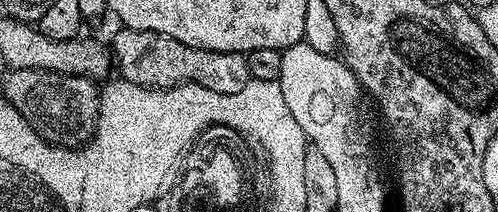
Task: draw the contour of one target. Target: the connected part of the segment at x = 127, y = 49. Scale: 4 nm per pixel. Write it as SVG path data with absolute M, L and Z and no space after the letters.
M121 26L119 30L112 43L110 42L110 50L119 78L125 79L128 83L157 89L193 83L202 85L214 93L229 95L246 89L246 85L253 78L250 65L247 64L247 54L238 51L198 49L194 45L182 45L182 41L174 41L174 37L166 37L153 31L130 29L125 26Z

